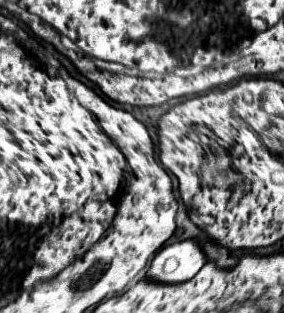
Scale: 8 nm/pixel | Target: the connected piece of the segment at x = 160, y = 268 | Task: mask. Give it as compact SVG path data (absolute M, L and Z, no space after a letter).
M194 239L166 245L152 259L146 279L166 285L176 285L192 279L202 269L206 257Z

